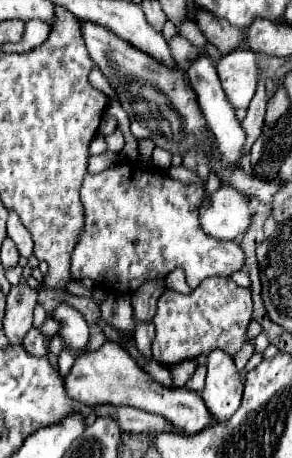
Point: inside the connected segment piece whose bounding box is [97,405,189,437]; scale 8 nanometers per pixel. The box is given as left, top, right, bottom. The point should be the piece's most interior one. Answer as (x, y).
(133, 420)

